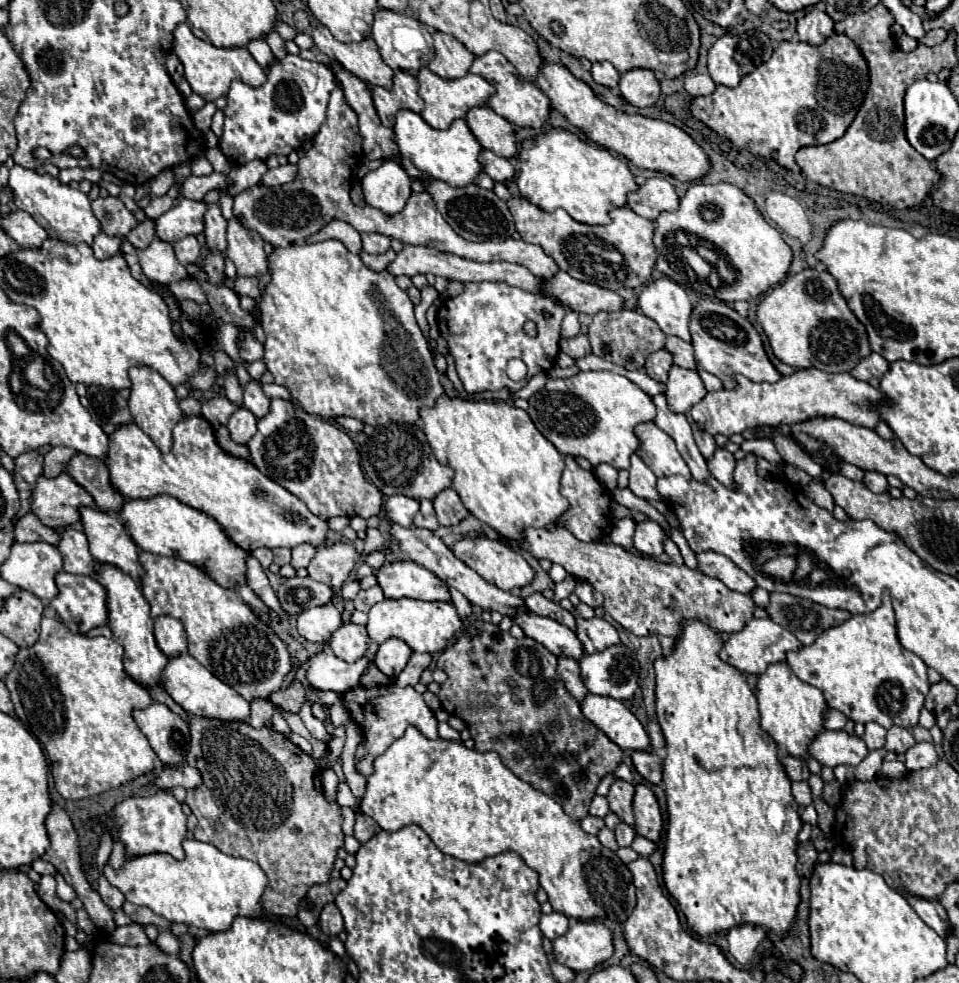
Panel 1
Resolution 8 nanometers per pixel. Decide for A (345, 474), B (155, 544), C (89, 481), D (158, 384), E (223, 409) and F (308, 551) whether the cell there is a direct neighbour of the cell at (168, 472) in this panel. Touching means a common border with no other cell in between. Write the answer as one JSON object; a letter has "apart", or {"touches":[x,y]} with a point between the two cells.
{"A":{"touches":[287,490]},"B":{"touches":[198,511]},"C":{"touches":[110,480]},"D":{"touches":[152,439]},"E":{"touches":[207,420]},"F":{"touches":[303,543]}}

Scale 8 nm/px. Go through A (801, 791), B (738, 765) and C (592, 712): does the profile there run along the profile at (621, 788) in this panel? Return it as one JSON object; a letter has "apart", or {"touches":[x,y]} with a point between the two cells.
{"A":"apart","B":"apart","C":"apart"}

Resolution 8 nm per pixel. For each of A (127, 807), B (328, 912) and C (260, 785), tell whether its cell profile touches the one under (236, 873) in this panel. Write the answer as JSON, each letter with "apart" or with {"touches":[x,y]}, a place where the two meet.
{"A":{"touches":[163,852]},"B":"apart","C":{"touches":[246,859]}}

